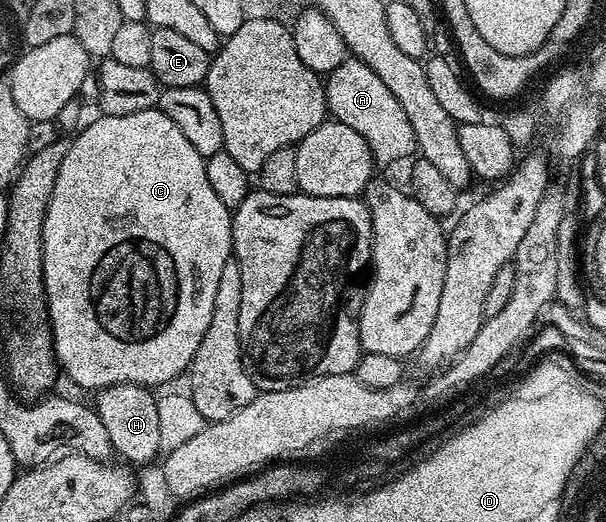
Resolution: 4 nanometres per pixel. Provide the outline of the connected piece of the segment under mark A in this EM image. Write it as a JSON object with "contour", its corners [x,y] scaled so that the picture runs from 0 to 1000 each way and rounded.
{"contour":[[[571,109],[553,134],[543,138],[535,163],[541,218],[554,234],[586,247],[586,255],[606,270],[624,314],[655,312],[660,305],[675,308],[690,295],[685,247],[678,247],[678,232],[672,232],[672,216],[665,216],[665,201],[652,193],[645,170],[625,155],[622,142],[597,113]]]}

